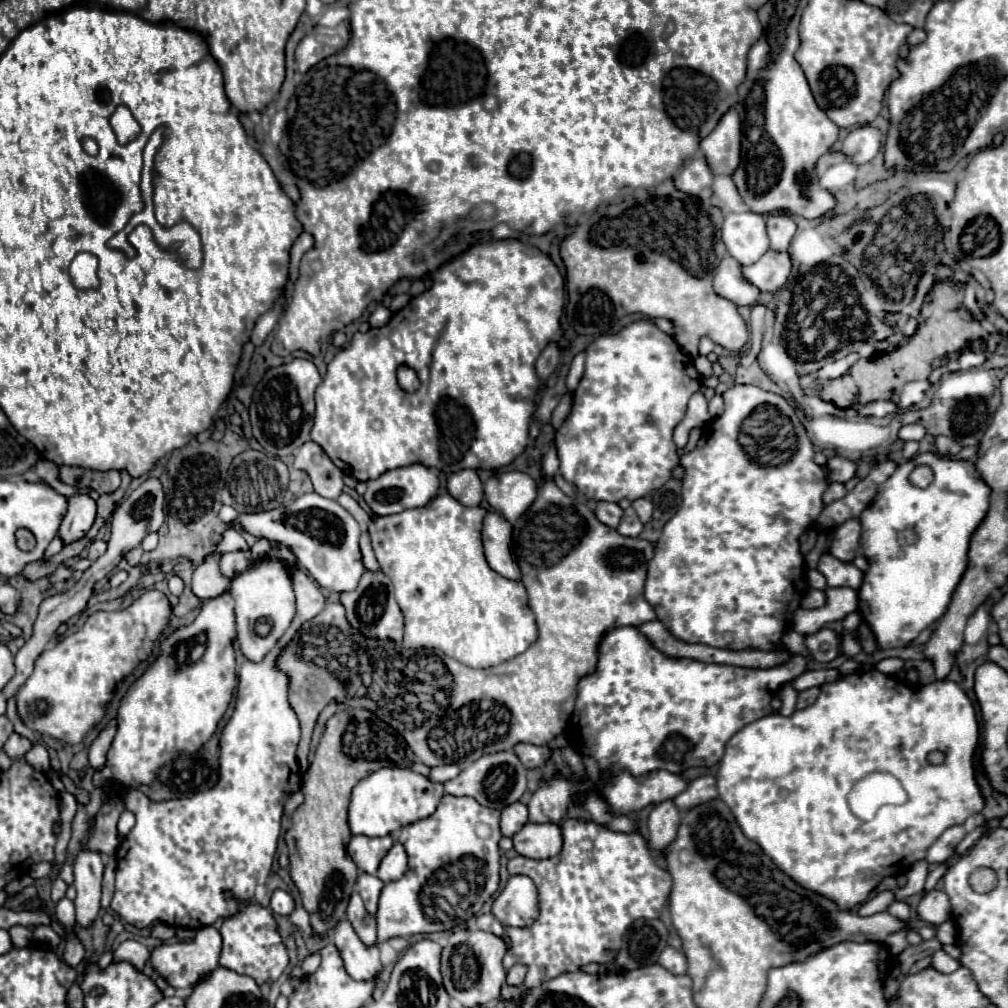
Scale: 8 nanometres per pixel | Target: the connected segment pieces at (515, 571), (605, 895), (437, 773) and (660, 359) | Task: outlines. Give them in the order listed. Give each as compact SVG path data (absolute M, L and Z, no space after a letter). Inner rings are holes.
M488 512L484 518L484 530L482 530L482 542L484 542L484 554L494 572L508 580L520 580L520 568L516 564L516 558L512 556L510 542L512 542L512 524L502 518L498 512Z
M566 818L564 828L564 846L562 852L548 860L530 860L516 856L508 862L510 874L526 874L538 888L538 916L528 928L506 928L510 940L508 952L504 956L504 968L508 970L514 964L528 968L524 986L536 988L542 982L556 978L564 972L576 972L584 964L608 964L616 958L622 942L624 930L630 922L638 918L658 918L666 906L672 878L666 870L658 868L650 848L640 832L614 832L608 826L596 822L584 822L578 818Z
M438 766L438 768L432 768L432 772L430 772L428 778L432 782L446 782L450 778L456 778L458 772L460 772L458 766Z
M638 320L632 322L628 326L624 326L618 334L612 336L600 336L596 338L588 348L586 348L586 368L584 368L584 376L576 388L576 392L572 394L572 412L566 418L566 422L556 430L556 438L554 438L554 446L556 446L556 454L560 460L560 474L564 476L566 482L574 484L578 488L578 492L582 492L584 496L592 498L592 500L606 500L606 502L618 502L622 498L634 500L634 498L642 498L648 496L652 490L664 486L670 478L672 478L672 470L678 466L678 454L676 454L676 444L672 440L672 432L676 428L676 424L684 418L686 414L686 404L688 398L700 390L700 374L694 368L694 360L682 352L682 348L676 344L676 340L672 336L668 336L666 332L662 332L652 320Z

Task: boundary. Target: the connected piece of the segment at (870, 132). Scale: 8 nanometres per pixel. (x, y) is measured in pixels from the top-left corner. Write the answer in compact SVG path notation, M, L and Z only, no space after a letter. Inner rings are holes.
M860 126L854 128L846 140L842 142L842 150L846 150L846 156L854 162L854 164L864 164L870 162L882 144L882 132L874 126Z

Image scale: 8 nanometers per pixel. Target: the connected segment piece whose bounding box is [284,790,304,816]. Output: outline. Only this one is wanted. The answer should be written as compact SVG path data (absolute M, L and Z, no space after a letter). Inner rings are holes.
M296 790L296 792L290 792L288 796L286 796L286 806L284 806L284 810L286 810L286 814L290 816L300 804L302 804L302 800L304 800L304 796L302 796L302 792L300 790Z

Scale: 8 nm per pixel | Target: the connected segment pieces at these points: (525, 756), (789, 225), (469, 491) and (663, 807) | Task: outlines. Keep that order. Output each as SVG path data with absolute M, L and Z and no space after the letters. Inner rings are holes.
M518 744L518 746L514 746L514 752L518 754L524 768L528 768L528 770L544 766L552 754L552 750L548 746L534 746L534 744Z
M768 214L766 228L768 228L768 238L770 238L770 248L776 252L784 252L796 232L796 222L788 216Z
M460 470L450 474L448 492L458 498L458 502L462 502L464 506L478 506L484 498L482 482L476 470Z
M664 800L654 806L648 816L648 844L654 850L666 850L666 846L676 838L680 822L680 810L676 808L674 800Z

